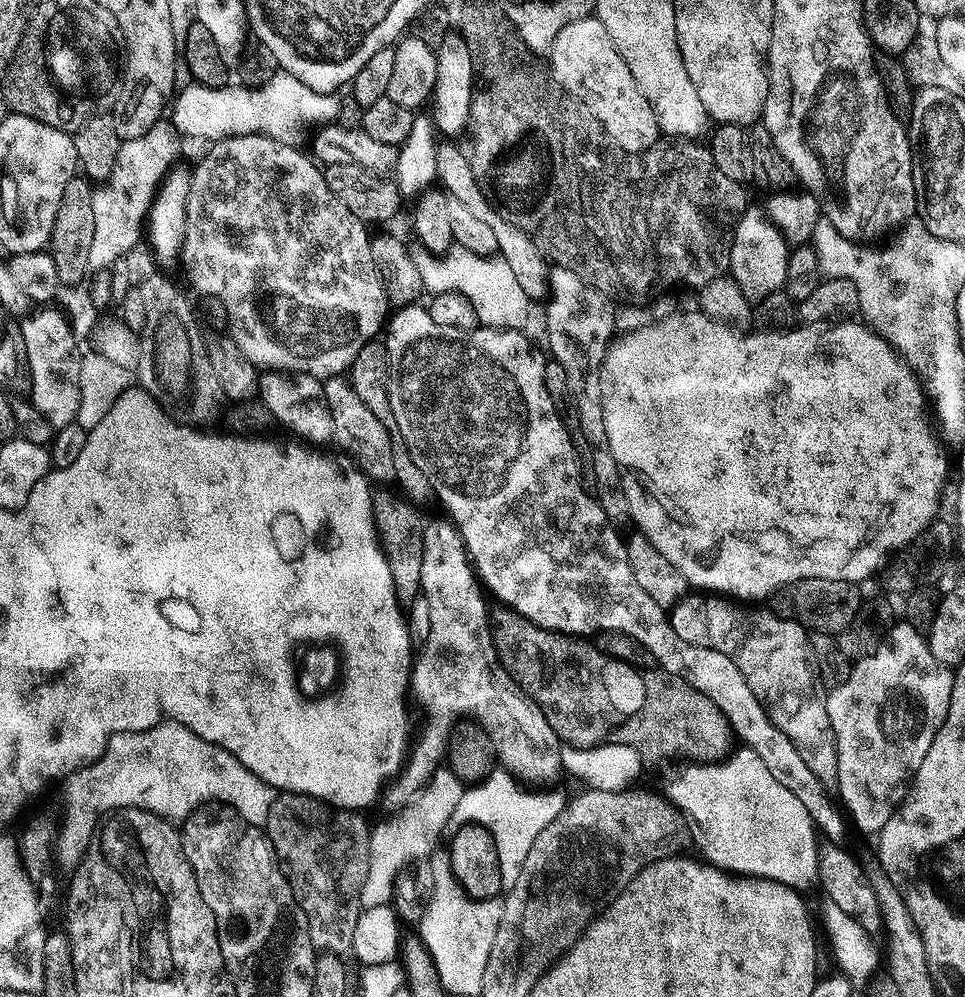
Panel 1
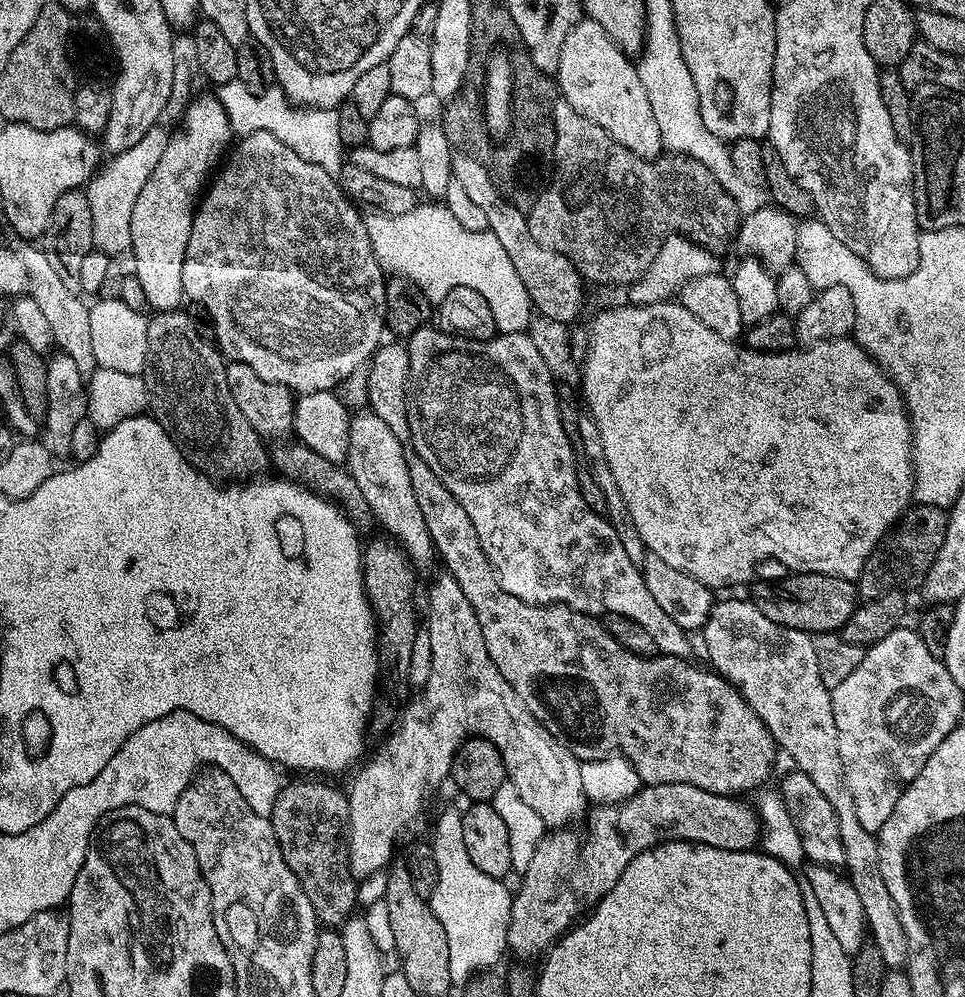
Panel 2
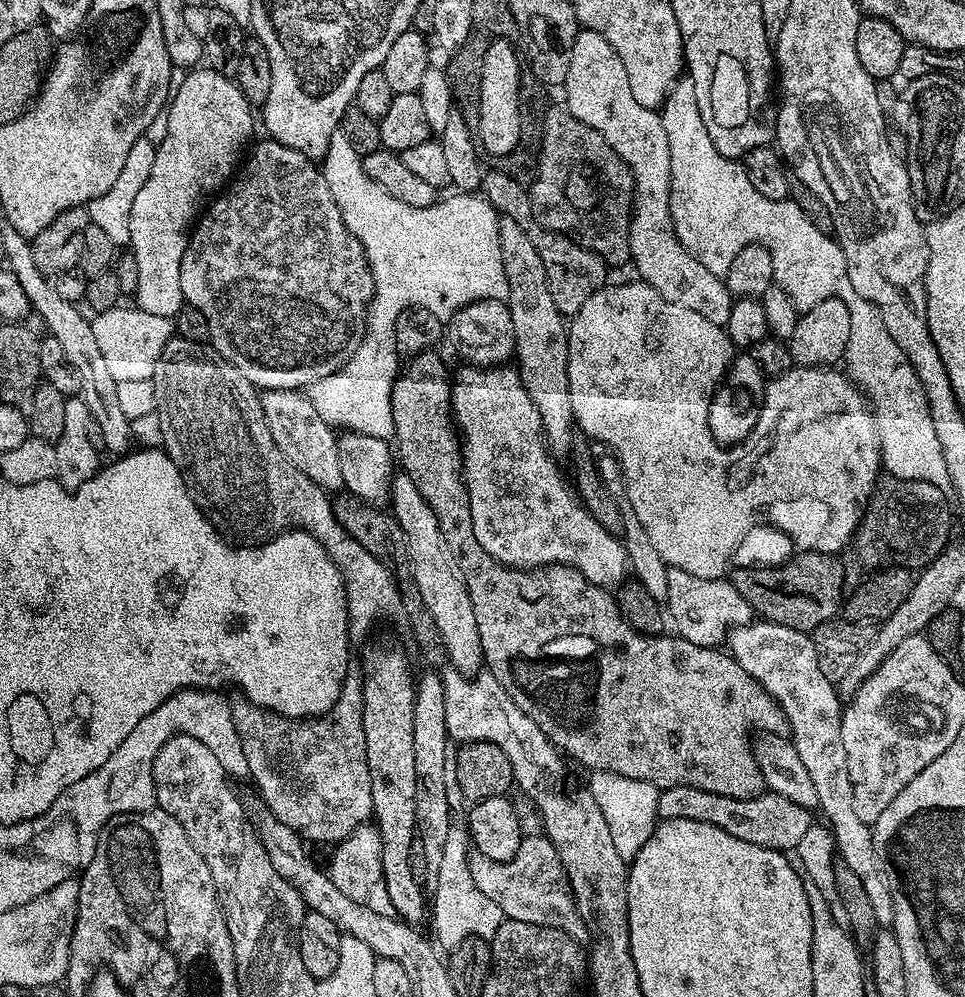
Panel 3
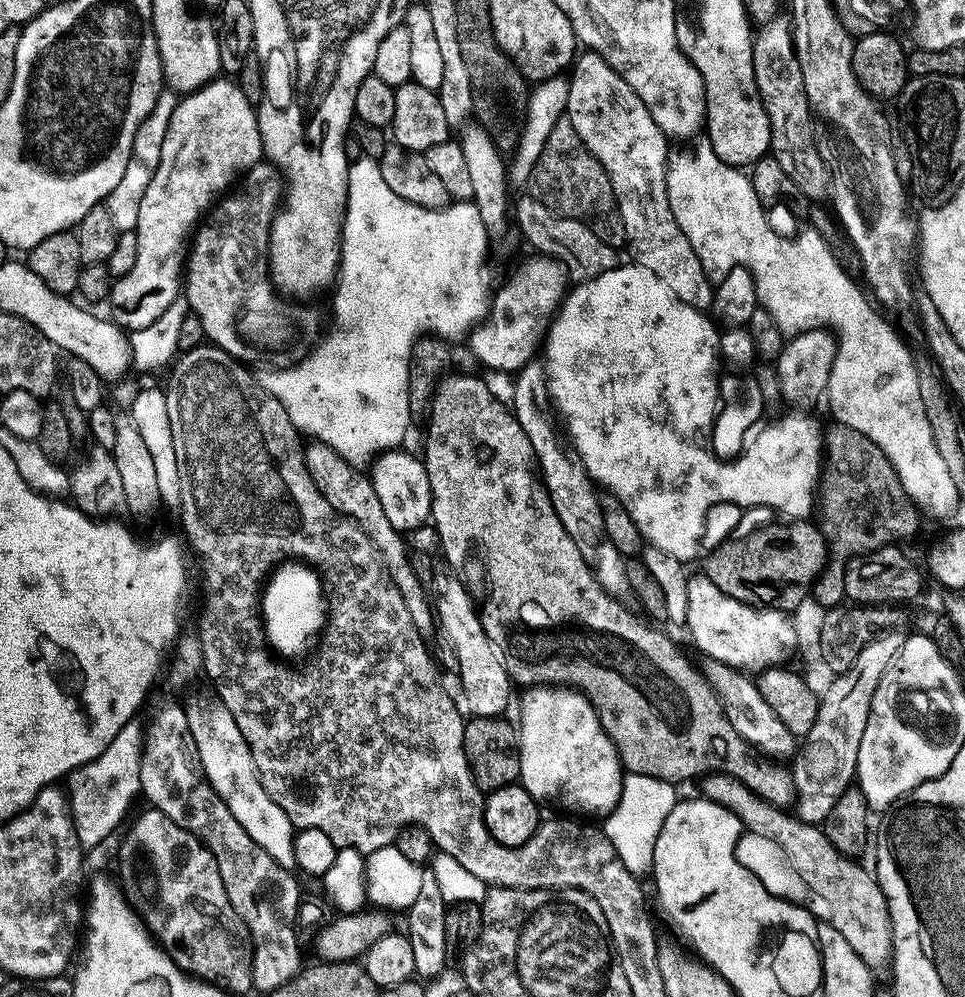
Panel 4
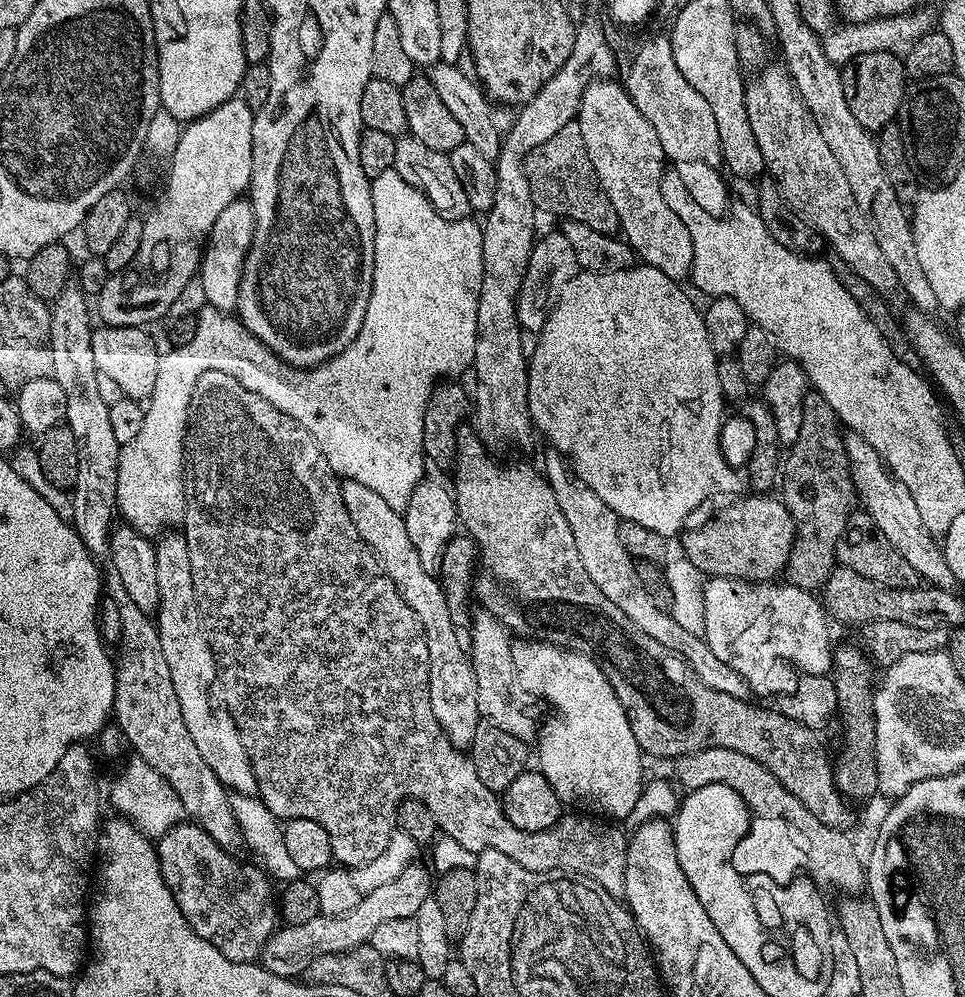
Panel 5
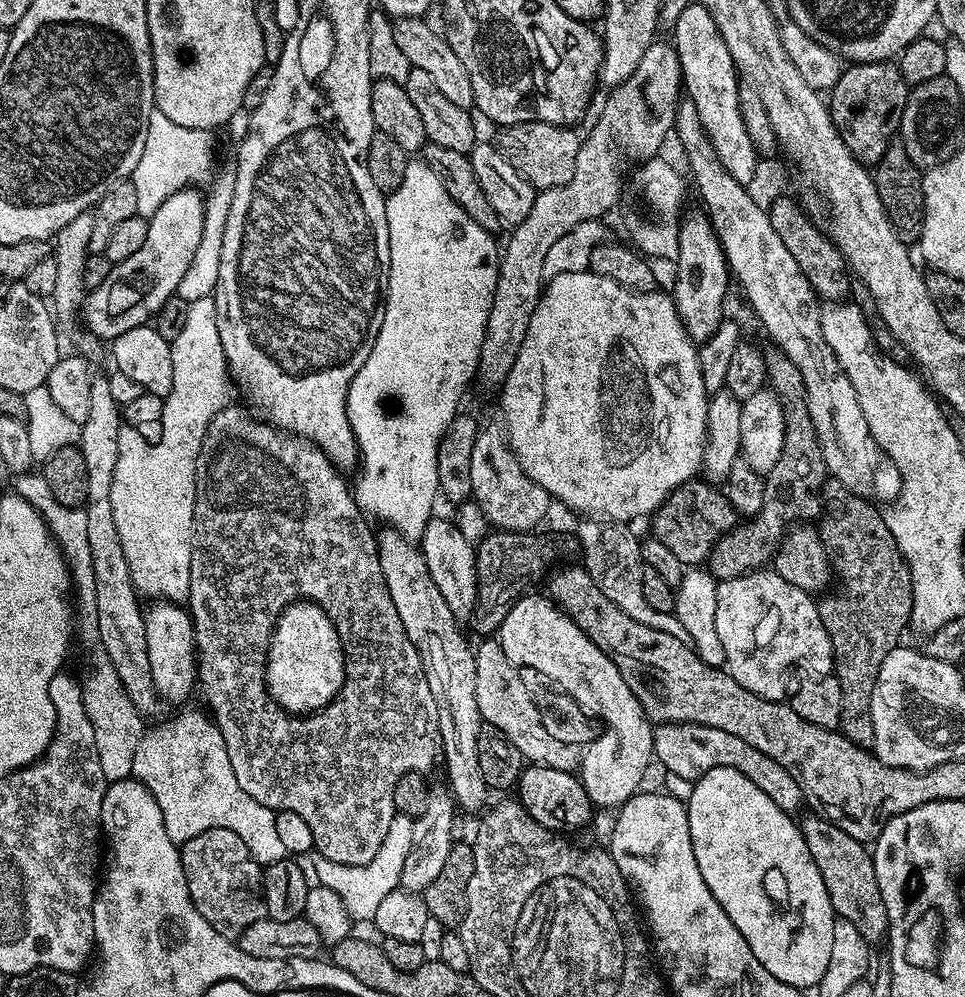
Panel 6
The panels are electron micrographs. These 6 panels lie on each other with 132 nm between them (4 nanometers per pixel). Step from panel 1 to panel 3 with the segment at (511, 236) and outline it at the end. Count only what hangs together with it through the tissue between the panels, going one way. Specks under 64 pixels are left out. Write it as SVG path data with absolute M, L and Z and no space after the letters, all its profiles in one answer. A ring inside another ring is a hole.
M485 171L482 176L482 195L485 200L492 203L492 207L500 216L508 216L514 222L518 222L518 226L522 226L522 230L526 230L530 242L534 242L534 250L538 250L538 258L542 258L542 266L546 266L548 289L550 298L554 298L554 306L558 306L561 317L571 318L580 309L582 302L586 302L586 298L590 298L590 294L605 287L606 281L609 279L609 277L607 278L609 269L598 254L576 244L568 236L551 232L542 227L532 217L532 197L529 189L525 185L523 188L520 184L523 183L517 177L509 176L507 171Z

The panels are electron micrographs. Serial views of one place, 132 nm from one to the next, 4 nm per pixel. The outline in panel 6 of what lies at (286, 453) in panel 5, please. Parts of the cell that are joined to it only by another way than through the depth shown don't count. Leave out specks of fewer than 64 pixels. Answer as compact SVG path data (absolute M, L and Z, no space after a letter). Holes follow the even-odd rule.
M225 406L208 423L196 459L190 590L186 607L196 631L198 688L201 693L204 691L204 696L212 707L211 715L221 730L222 738L225 739L231 769L234 770L242 789L262 806L276 812L293 812L300 815L306 821L306 826L310 826L312 847L319 855L330 858L330 862L338 862L341 866L363 866L372 861L374 854L378 854L383 840L386 839L386 830L390 830L390 822L398 814L394 806L394 786L398 786L398 778L402 778L407 772L428 774L435 764L437 767L441 759L438 702L434 702L434 694L424 673L420 651L416 649L414 642L410 642L406 626L402 626L402 618L398 618L398 610L394 610L394 598L390 598L390 590L386 586L386 578L382 574L380 565L380 552L376 549L376 532L357 506L349 481L347 484L340 477L343 476L341 469L337 468L329 460L328 455L312 441L296 436L292 432L286 432L283 428L274 427L267 420L257 418L247 407L244 407L245 409L232 407ZM300 601L317 604L325 612L335 626L338 638L344 647L344 681L340 693L327 706L311 714L287 712L268 692L268 684L264 680L264 665L268 662L268 647L276 623L289 604Z

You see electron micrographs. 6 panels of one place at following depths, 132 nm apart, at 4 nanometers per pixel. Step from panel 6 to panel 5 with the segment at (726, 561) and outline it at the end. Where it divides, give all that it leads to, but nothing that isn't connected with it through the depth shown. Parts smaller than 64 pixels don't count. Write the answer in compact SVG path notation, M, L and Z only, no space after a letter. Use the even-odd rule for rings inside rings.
M809 391L808 396L802 400L802 430L798 430L798 438L790 445L789 452L792 453L789 454L788 461L785 459L782 464L778 496L784 501L786 510L790 510L796 523L796 541L790 550L790 558L783 575L787 583L811 593L823 589L832 569L837 567L836 547L853 519L852 507L857 507L858 504L856 487L850 474L850 462L846 458L844 437L840 420L834 414L830 402L826 402L821 392Z

